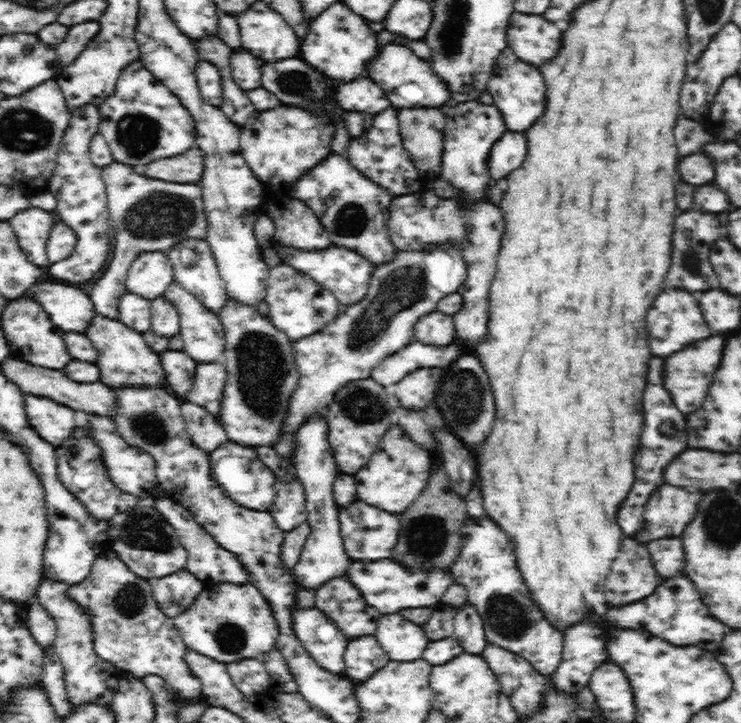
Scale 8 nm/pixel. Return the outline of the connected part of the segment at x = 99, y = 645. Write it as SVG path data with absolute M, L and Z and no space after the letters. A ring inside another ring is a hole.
M114 551L100 555L82 582L68 586L66 597L90 615L94 651L101 660L132 677L160 676L184 698L200 696L201 683L186 665L188 649L177 625L157 605L149 580L137 577Z

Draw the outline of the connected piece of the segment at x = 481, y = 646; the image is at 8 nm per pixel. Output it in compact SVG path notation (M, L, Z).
M469 602L458 607L458 614L454 618L454 636L460 638L458 642L462 644L464 652L474 652L478 656L486 650L488 642L484 639L484 629L482 617L476 607Z

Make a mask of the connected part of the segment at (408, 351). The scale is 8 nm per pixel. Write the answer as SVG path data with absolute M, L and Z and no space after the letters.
M414 340L392 356L382 359L372 370L374 379L387 389L391 389L402 377L419 368L439 368L453 363L460 354L466 354L464 346L451 342L449 345L425 345Z

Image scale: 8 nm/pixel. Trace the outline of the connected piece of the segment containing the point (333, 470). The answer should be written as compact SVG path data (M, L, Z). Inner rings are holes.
M320 410L314 417L307 418L295 433L293 464L296 477L305 490L305 507L311 531L305 540L298 562L293 566L295 580L301 589L315 590L334 577L344 577L351 564L340 530L337 501L334 500L333 483L342 472L334 464L334 455L329 444L329 425L325 412Z

